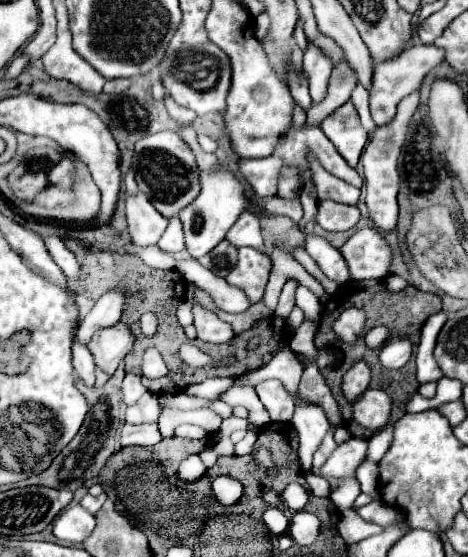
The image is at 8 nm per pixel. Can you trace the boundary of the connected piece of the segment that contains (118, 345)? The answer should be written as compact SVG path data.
M125 324L98 330L87 344L87 348L95 358L95 364L109 374L117 370L119 362L125 358L131 346L133 346L133 336Z

